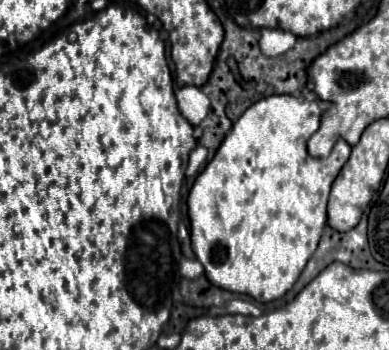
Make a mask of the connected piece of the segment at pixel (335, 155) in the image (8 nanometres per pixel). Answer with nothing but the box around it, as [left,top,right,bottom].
[188,95,350,303]

